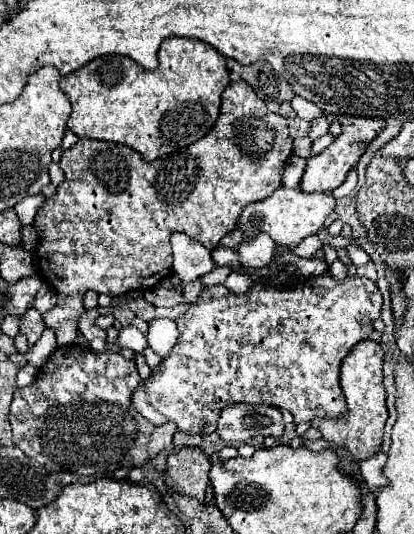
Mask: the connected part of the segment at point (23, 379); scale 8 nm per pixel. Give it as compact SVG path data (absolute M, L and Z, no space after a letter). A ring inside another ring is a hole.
M27 365L20 369L16 376L16 383L19 388L31 385L36 378L38 371L31 365Z

